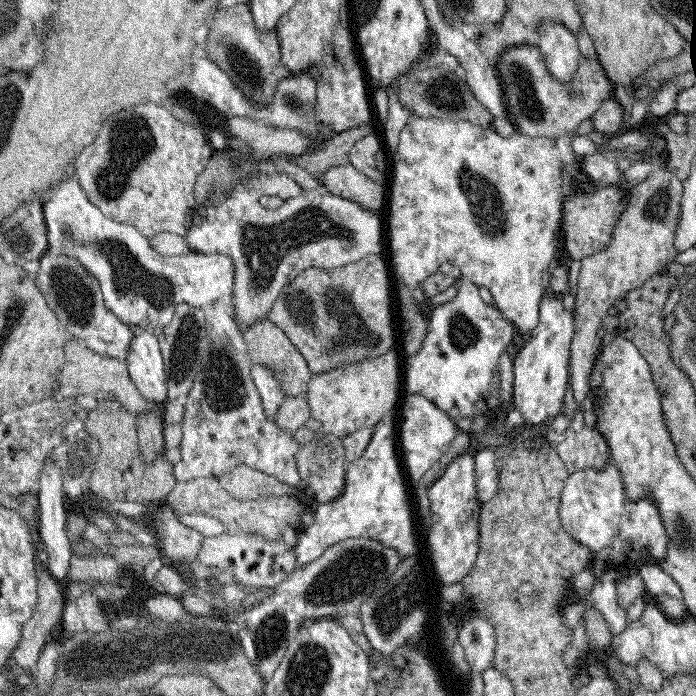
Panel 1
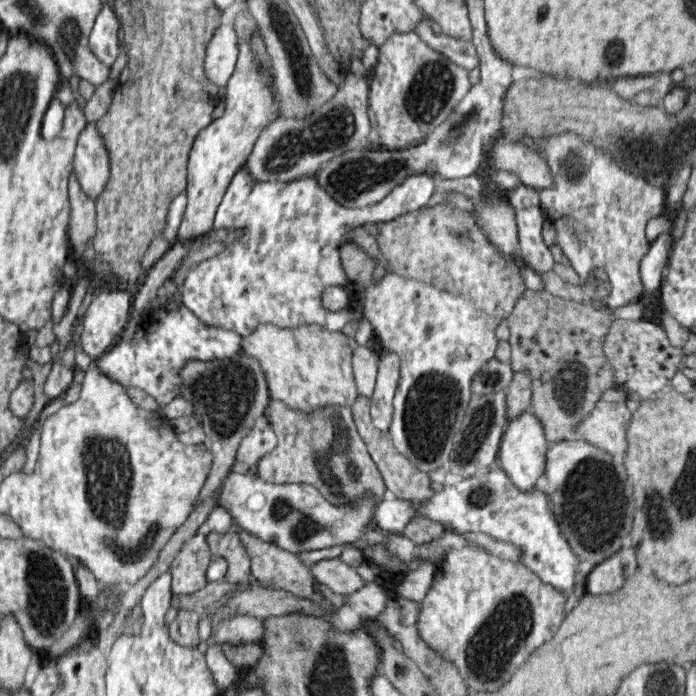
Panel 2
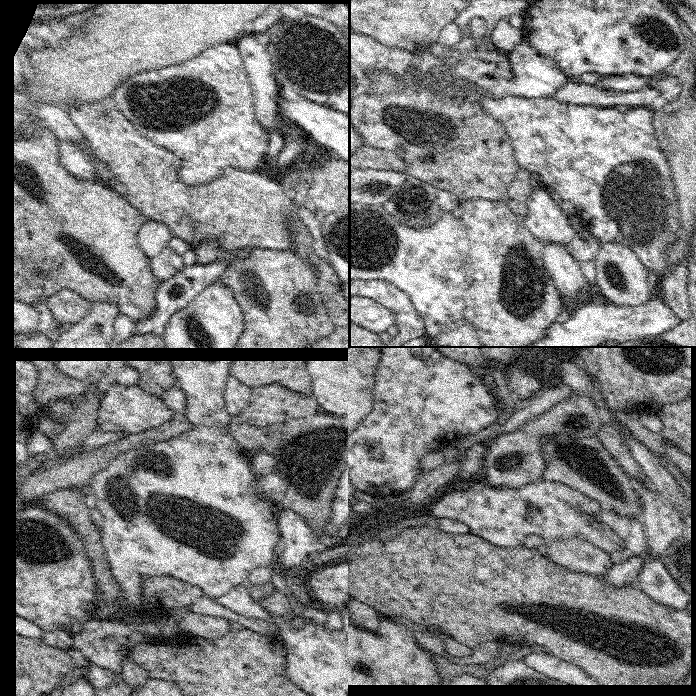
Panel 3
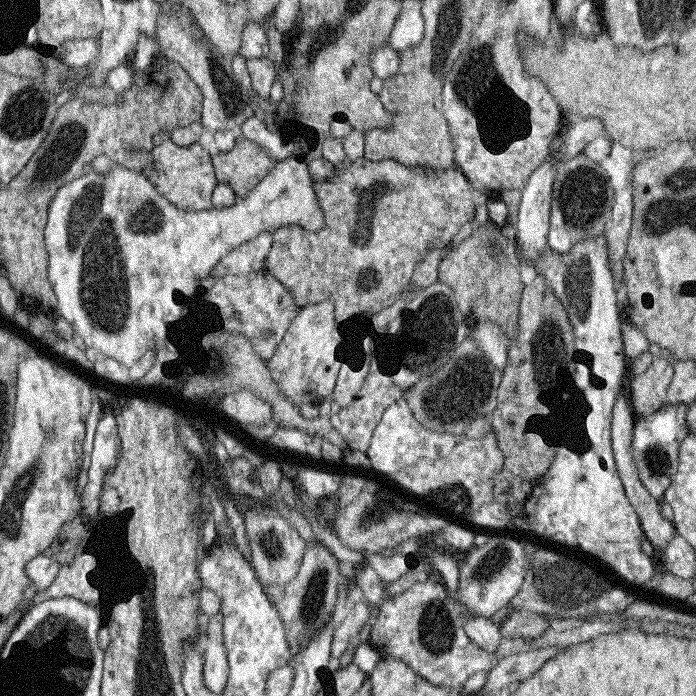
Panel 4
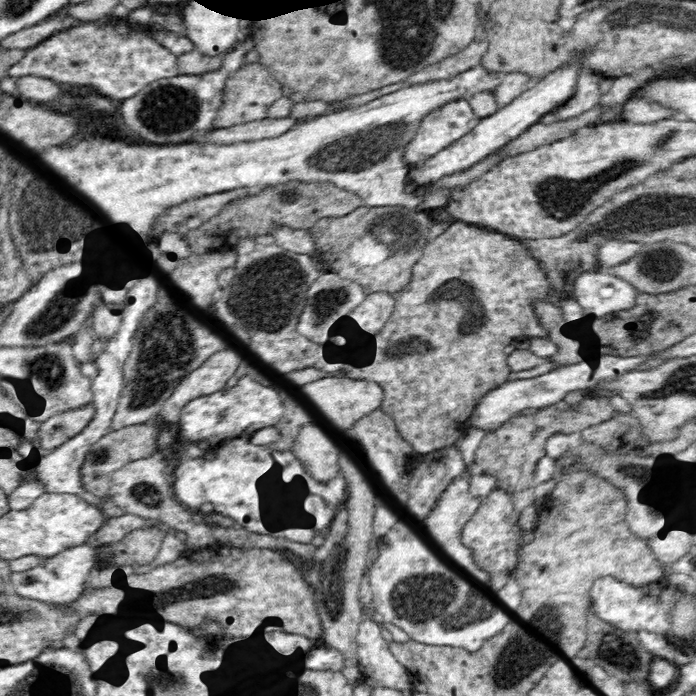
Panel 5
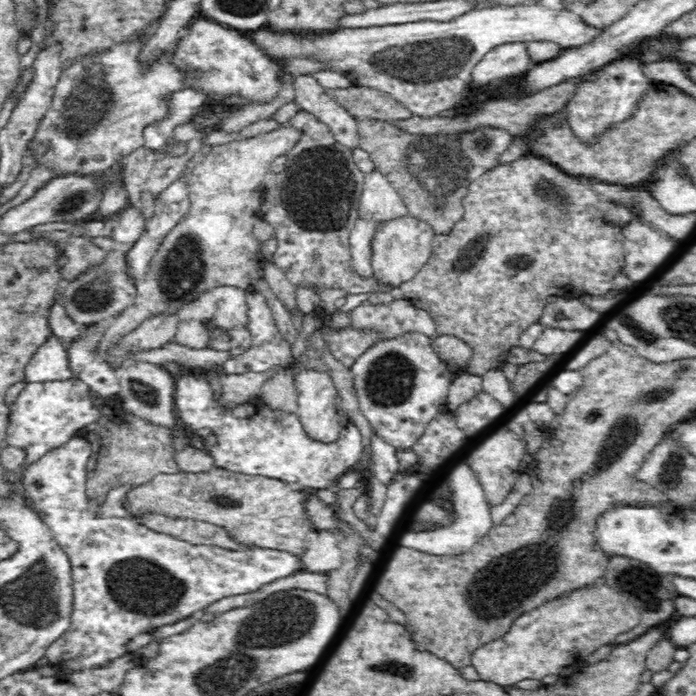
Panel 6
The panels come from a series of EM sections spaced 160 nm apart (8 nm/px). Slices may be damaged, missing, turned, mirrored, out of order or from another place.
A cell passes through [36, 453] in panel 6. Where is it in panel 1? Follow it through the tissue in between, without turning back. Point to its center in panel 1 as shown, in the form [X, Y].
[449, 551]

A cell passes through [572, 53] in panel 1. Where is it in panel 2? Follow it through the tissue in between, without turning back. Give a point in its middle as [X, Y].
[12, 656]

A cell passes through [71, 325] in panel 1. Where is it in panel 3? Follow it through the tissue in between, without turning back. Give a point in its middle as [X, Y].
[310, 56]

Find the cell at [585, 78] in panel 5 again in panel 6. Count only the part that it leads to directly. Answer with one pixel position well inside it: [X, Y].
[604, 98]

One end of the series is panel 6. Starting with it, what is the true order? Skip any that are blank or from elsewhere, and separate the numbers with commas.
6, 5, 4, 3, 2, 1

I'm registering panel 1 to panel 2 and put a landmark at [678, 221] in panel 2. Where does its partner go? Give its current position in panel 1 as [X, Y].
[45, 608]

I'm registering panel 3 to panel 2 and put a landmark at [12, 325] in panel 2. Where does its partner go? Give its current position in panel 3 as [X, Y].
[303, 670]

